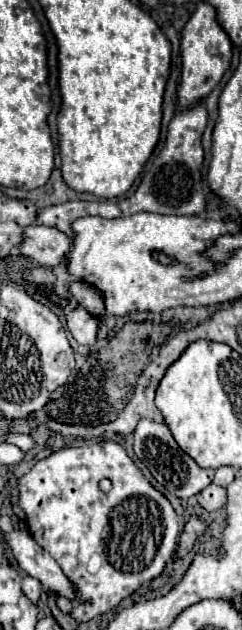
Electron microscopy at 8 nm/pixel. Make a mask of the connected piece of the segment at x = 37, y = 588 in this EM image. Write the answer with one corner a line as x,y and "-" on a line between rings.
25,576
25,578
23,578
23,592
27,594
29,600
37,602
37,600
39,600
39,594
41,594
41,582
39,582
37,578

